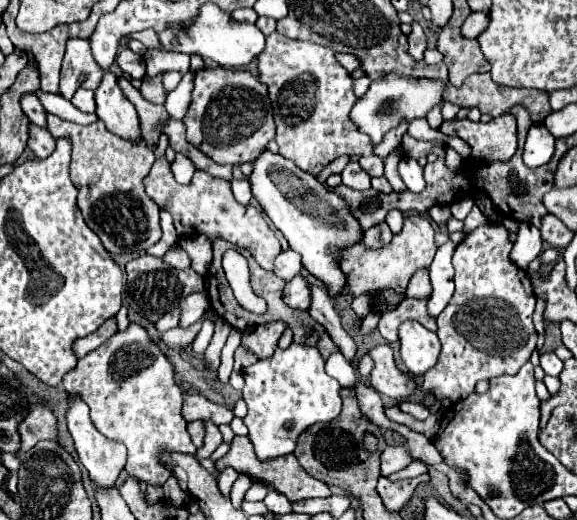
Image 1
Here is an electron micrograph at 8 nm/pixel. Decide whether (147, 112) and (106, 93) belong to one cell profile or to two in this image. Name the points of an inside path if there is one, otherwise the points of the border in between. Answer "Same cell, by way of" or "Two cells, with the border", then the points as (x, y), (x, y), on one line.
Two cells, with the border (117, 77), (122, 93), (138, 112), (143, 140)

